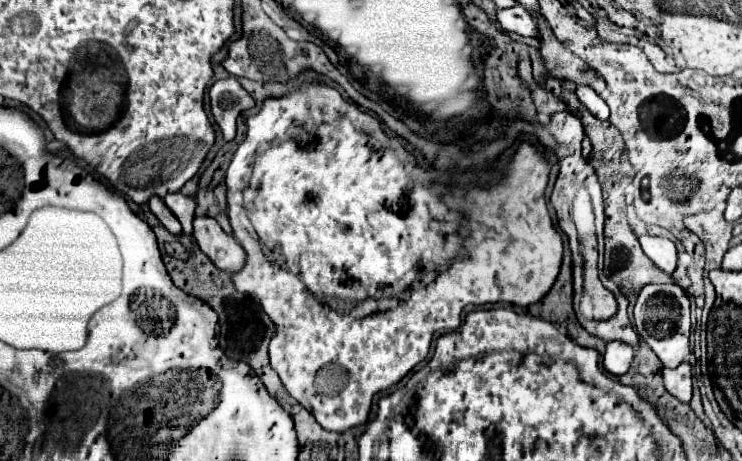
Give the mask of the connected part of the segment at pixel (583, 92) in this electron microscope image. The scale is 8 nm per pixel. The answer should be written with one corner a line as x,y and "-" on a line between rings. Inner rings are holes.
579,85
577,87
577,97
579,101
599,119
609,119
609,107
607,103
593,91
593,87
589,85

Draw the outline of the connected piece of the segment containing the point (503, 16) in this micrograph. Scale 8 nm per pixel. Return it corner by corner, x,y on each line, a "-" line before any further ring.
519,5
511,7
511,9
499,9
497,21
501,23
501,29
507,33
517,33
517,35
541,39
537,23
533,21
531,13
527,9
521,9

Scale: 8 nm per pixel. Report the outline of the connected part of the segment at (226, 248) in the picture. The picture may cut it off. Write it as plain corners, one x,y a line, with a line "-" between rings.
201,215
193,221
193,237
197,239
201,251
223,271
235,273
245,265
243,247
227,235
213,217

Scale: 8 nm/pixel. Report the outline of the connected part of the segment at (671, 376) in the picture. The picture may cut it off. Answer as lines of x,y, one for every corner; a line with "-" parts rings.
681,363
675,369
663,369
663,385
665,389
677,397
679,401
691,401
691,365

